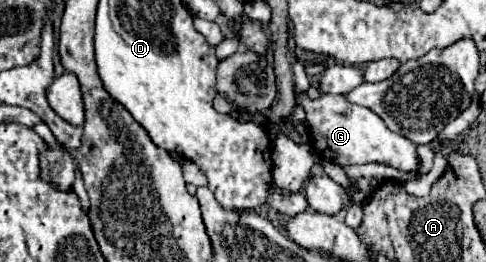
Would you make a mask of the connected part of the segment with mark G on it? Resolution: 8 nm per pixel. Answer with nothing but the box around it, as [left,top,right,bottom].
[298,93,420,177]

